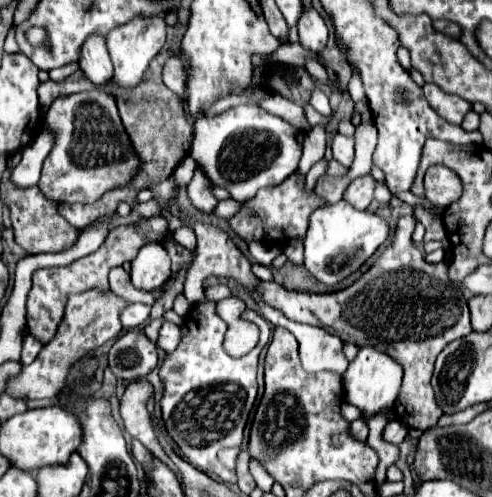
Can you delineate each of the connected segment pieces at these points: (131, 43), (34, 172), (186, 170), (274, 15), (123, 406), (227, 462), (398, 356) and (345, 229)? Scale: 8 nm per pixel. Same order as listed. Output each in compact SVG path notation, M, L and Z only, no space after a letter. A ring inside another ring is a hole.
M164 18L158 20L132 20L132 24L124 24L124 28L114 28L106 38L108 52L114 64L114 84L122 90L132 90L142 82L142 76L150 64L150 60L160 52L166 42L166 24Z
M42 126L42 130L36 134L36 138L22 150L22 160L12 172L12 180L18 186L34 186L40 180L42 162L54 148L54 130L50 126Z
M186 158L186 160L182 160L182 164L178 164L178 168L174 170L174 178L178 180L178 186L182 186L182 184L188 184L190 182L190 176L192 176L192 172L194 172L194 158Z
M264 2L262 10L264 10L264 16L266 16L266 22L270 26L272 36L276 36L280 42L288 42L288 24L286 24L284 16L278 12L276 4L274 2L270 2L270 4Z
M134 380L126 386L124 396L120 398L120 414L124 420L124 426L128 430L128 434L136 440L140 440L158 460L166 462L168 468L172 468L172 472L180 478L180 470L174 466L174 462L166 456L164 448L160 446L156 432L154 432L154 420L146 408L146 402L150 400L150 396L154 396L154 386L146 380Z
M224 448L224 450L218 452L220 460L224 462L224 466L230 468L230 470L236 468L236 456L238 456L238 454L240 454L240 448Z
M414 216L400 218L390 246L386 246L360 280L344 290L330 294L304 294L286 290L276 282L258 282L256 288L266 304L282 310L290 320L312 324L314 314L322 328L332 328L334 334L340 334L344 340L352 340L358 346L376 346L400 362L404 368L404 380L394 404L396 418L408 428L426 430L444 414L438 408L430 386L436 356L452 340L468 336L472 326L464 292L458 286L452 290L448 266L444 262L428 264L422 252L412 244L410 236L414 232L414 222Z
M340 200L338 204L326 204L316 208L310 216L308 234L304 238L304 266L320 282L334 286L352 272L356 272L388 238L388 226L378 214L360 212Z

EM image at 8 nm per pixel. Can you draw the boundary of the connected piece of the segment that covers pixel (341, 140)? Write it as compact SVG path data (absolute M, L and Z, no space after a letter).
M337 133L331 148L333 158L346 168L350 168L354 160L354 137L347 137Z

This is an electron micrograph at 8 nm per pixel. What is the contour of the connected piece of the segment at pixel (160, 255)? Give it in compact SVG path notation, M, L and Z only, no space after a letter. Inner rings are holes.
M146 244L132 262L132 284L138 290L154 292L170 278L170 256L162 244Z

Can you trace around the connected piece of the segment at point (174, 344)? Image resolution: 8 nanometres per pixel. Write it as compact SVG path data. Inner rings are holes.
M164 322L160 328L158 346L164 352L174 352L174 348L178 348L178 344L180 344L180 326L176 326L172 322Z

